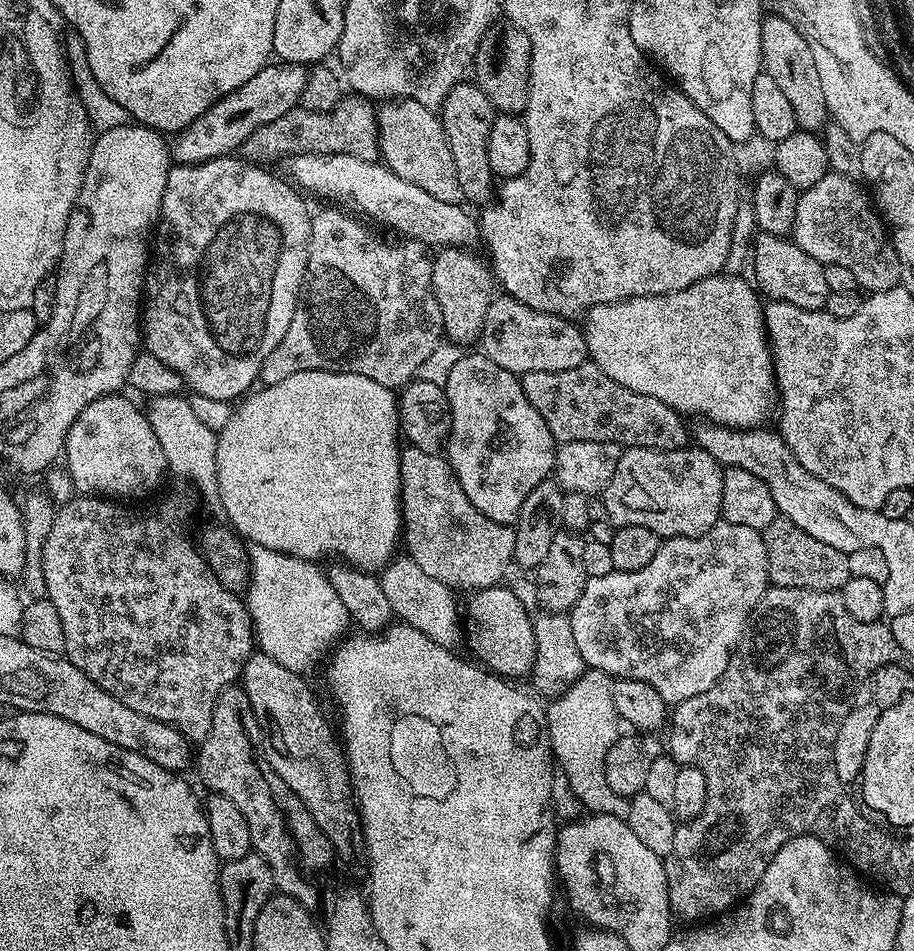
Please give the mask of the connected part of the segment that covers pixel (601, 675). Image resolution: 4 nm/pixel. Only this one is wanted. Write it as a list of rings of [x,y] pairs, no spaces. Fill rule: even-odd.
[[[585,669],[564,693],[553,699],[546,708],[548,741],[552,747],[555,767],[564,775],[568,788],[588,807],[589,813],[627,817],[629,797],[619,796],[606,782],[606,754],[621,735],[622,724],[614,706],[613,677],[604,671]]]

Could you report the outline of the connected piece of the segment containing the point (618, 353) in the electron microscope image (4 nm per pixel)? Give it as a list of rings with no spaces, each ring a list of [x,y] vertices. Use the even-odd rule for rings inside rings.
[[[724,275],[707,276],[694,282],[686,290],[667,292],[661,296],[635,296],[629,300],[619,300],[613,304],[599,304],[587,309],[586,315],[583,317],[585,320],[584,324],[582,323],[582,331],[588,347],[588,360],[599,366],[610,378],[614,378],[614,382],[618,382],[638,394],[650,394],[650,398],[658,398],[658,402],[666,402],[666,406],[670,406],[675,412],[681,414],[697,412],[705,421],[737,430],[761,427],[765,423],[763,420],[772,412],[772,400],[774,404],[772,350],[768,347],[768,331],[764,325],[764,304],[757,289],[749,281],[748,285],[740,276]]]

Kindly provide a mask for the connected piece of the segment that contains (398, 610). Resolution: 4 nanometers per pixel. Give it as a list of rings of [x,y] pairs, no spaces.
[[[393,558],[389,564],[379,569],[378,579],[382,591],[390,601],[393,613],[403,623],[414,626],[434,642],[444,648],[455,649],[462,640],[462,608],[456,605],[457,593],[448,588],[438,578],[430,578],[418,562],[407,558]]]

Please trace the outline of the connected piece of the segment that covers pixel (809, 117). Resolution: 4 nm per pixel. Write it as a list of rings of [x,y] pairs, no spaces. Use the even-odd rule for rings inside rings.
[[[783,14],[776,16],[765,15],[760,21],[760,62],[763,71],[774,78],[774,83],[786,94],[790,106],[794,109],[796,127],[802,132],[819,133],[829,123],[828,107],[826,106],[826,93],[822,91],[822,81],[818,75],[818,65],[814,63],[814,53],[810,51],[810,42],[802,38],[802,34],[788,21]]]

